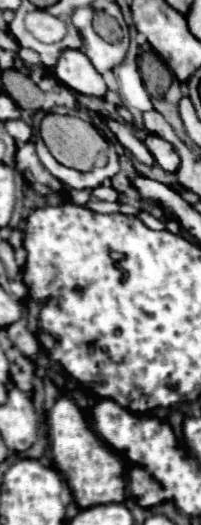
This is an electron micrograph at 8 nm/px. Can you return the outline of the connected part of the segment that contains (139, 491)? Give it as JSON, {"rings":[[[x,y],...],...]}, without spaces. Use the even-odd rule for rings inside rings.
{"rings":[[[134,467],[128,473],[128,481],[130,481],[130,491],[138,499],[140,507],[154,507],[164,501],[164,491],[160,483],[156,483],[156,479],[152,479],[152,475],[144,471],[144,467]]]}

